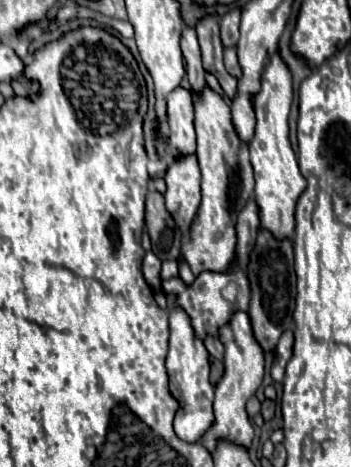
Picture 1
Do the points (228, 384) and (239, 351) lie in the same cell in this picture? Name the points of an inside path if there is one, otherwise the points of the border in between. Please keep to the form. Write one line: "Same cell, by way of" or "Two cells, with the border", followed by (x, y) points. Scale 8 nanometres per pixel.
Same cell, by way of (238, 368)

